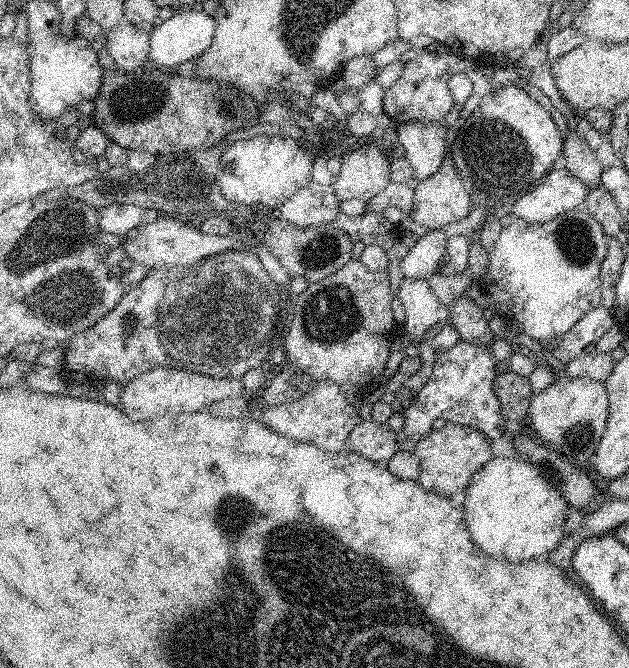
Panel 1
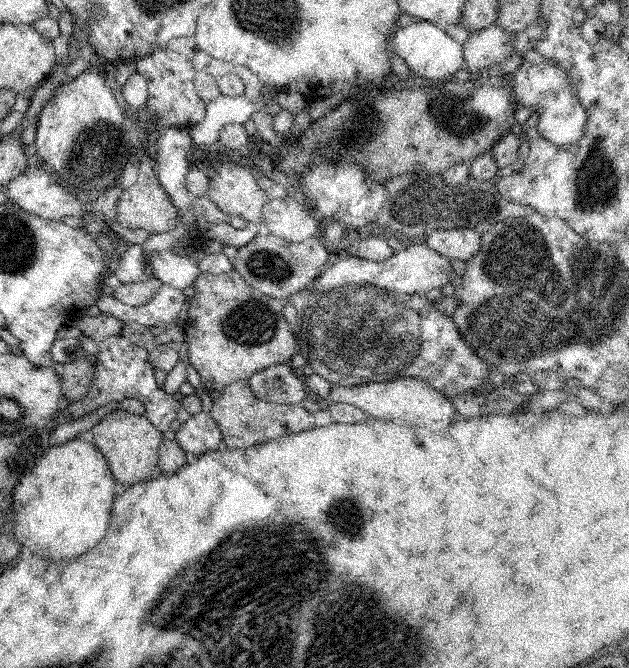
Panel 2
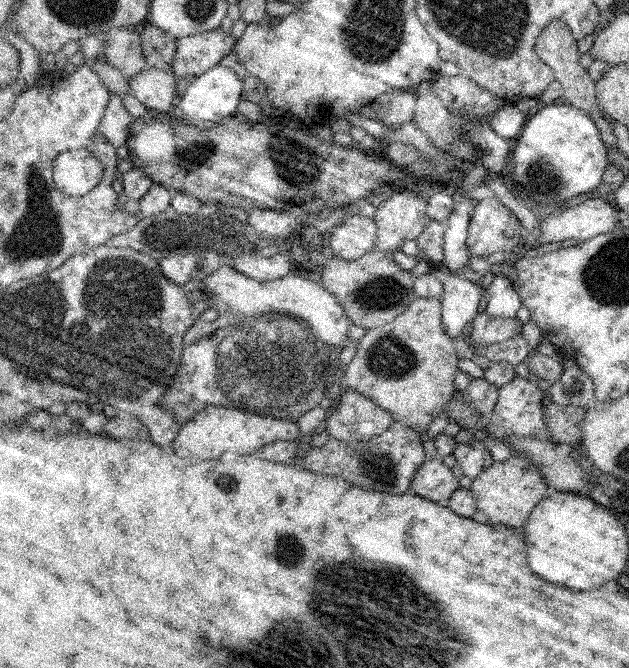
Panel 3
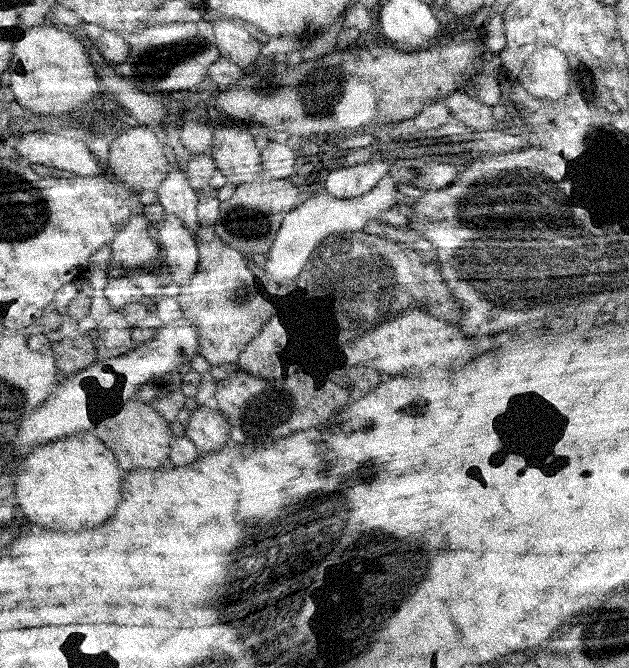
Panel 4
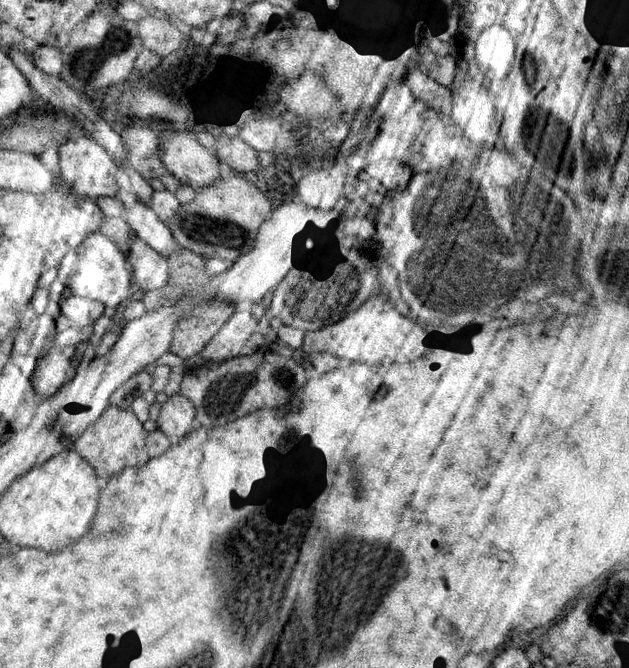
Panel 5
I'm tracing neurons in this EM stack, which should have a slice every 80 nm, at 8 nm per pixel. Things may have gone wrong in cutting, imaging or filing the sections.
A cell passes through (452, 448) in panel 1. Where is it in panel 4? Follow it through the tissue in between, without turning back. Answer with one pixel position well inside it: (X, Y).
(135, 434)

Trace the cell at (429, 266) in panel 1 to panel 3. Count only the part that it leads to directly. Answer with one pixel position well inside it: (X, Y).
(462, 300)

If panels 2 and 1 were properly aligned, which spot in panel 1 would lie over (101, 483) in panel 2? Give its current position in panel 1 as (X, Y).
(469, 497)

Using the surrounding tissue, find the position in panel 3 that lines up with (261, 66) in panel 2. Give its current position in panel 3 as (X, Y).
(371, 91)

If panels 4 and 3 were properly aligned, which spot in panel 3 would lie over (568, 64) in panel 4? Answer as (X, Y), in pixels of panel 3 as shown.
(42, 165)

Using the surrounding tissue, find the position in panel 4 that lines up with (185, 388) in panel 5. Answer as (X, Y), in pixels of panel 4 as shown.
(220, 403)

